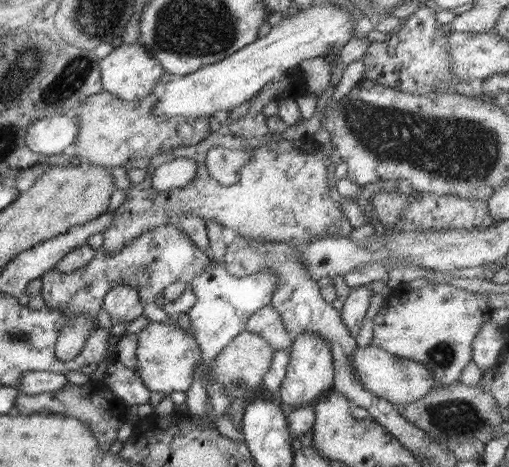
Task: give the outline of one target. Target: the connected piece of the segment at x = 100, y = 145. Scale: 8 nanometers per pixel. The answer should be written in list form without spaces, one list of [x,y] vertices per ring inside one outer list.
[[[105,90],[89,96],[83,102],[79,114],[76,115],[79,130],[74,142],[77,145],[77,151],[72,161],[101,167],[123,167],[127,170],[146,169],[151,162],[151,157],[156,154],[177,150],[181,146],[195,146],[210,136],[211,117],[170,117],[167,120],[161,120],[157,115],[153,115],[157,102],[159,98],[157,99],[154,94],[134,102],[123,101]]]

